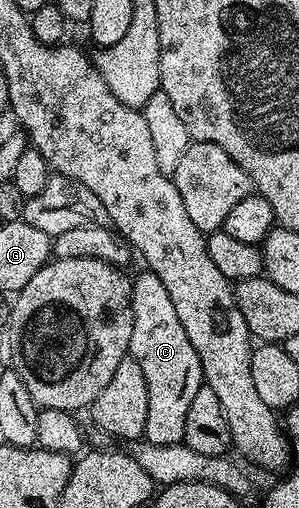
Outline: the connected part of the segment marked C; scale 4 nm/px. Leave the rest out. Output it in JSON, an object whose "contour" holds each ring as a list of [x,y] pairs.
{"contour":[[[152,271],[142,273],[132,280],[132,342],[129,355],[140,362],[144,382],[148,382],[148,422],[144,433],[148,444],[180,444],[186,439],[184,422],[188,422],[188,406],[196,398],[196,390],[204,386],[200,358],[180,326],[176,306],[164,290],[164,282]]]}

